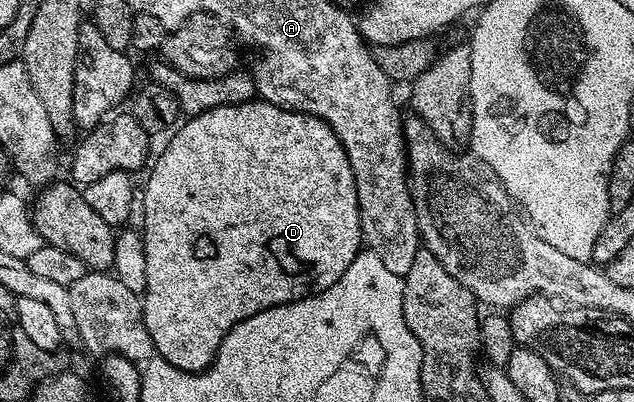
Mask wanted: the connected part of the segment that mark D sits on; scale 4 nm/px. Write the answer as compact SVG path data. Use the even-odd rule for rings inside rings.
M257 97L247 103L232 103L207 109L198 115L188 116L184 121L185 124L182 122L168 136L169 144L162 149L161 156L152 160L153 168L152 163L148 168L150 171L149 180L145 183L145 229L143 228L146 253L143 306L147 333L153 342L154 352L179 369L198 372L205 370L213 362L223 337L239 321L268 307L290 303L335 285L335 281L343 277L347 265L351 265L358 251L362 250L363 240L351 161L347 161L347 153L339 137L319 117L306 115L304 111L288 111L286 107L266 103L264 99Z

